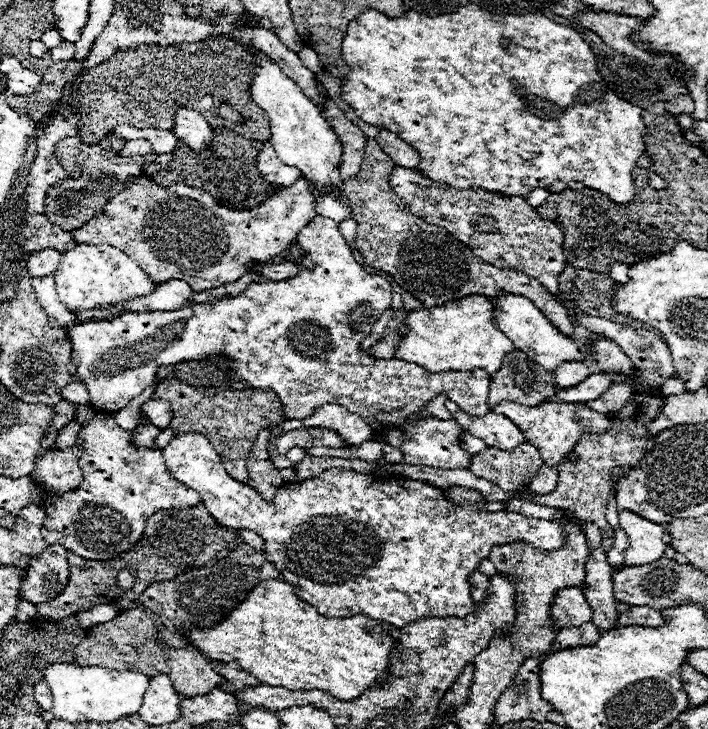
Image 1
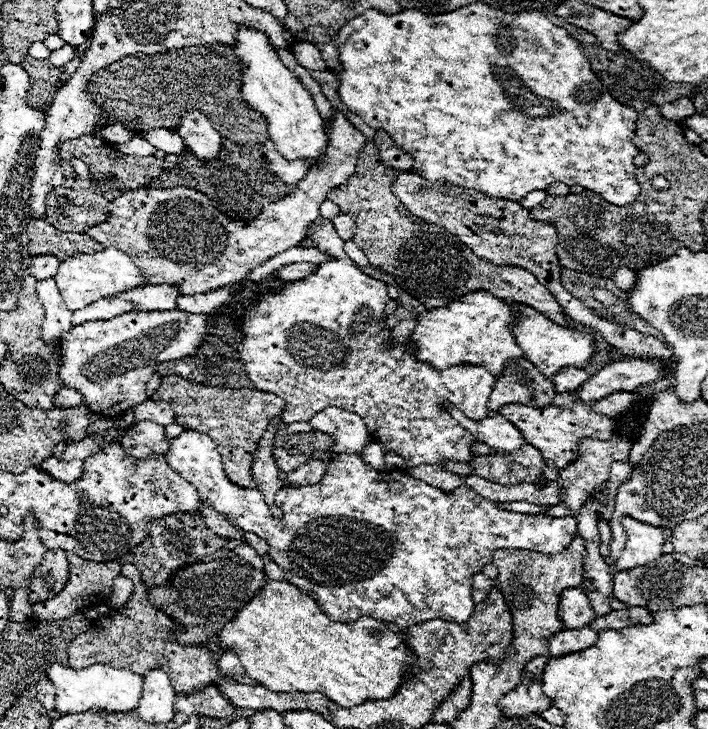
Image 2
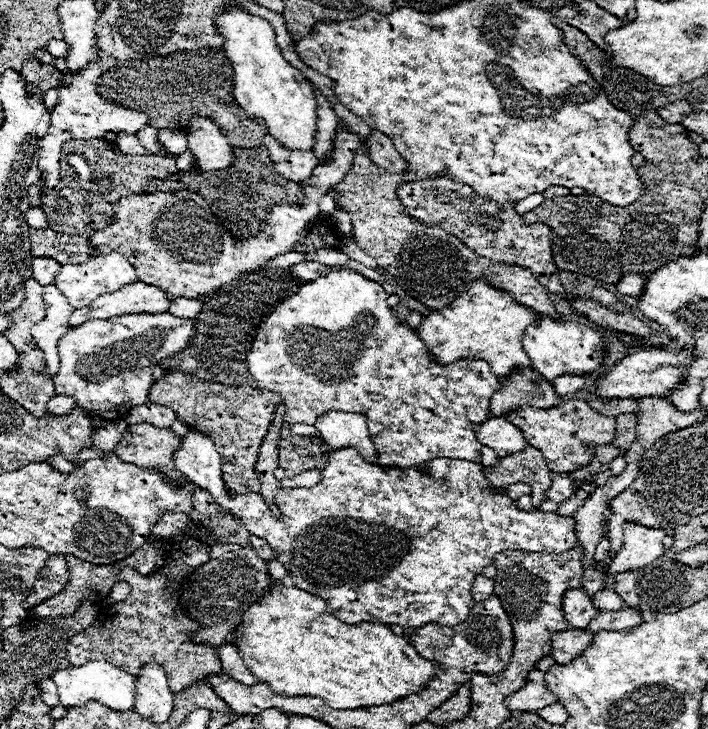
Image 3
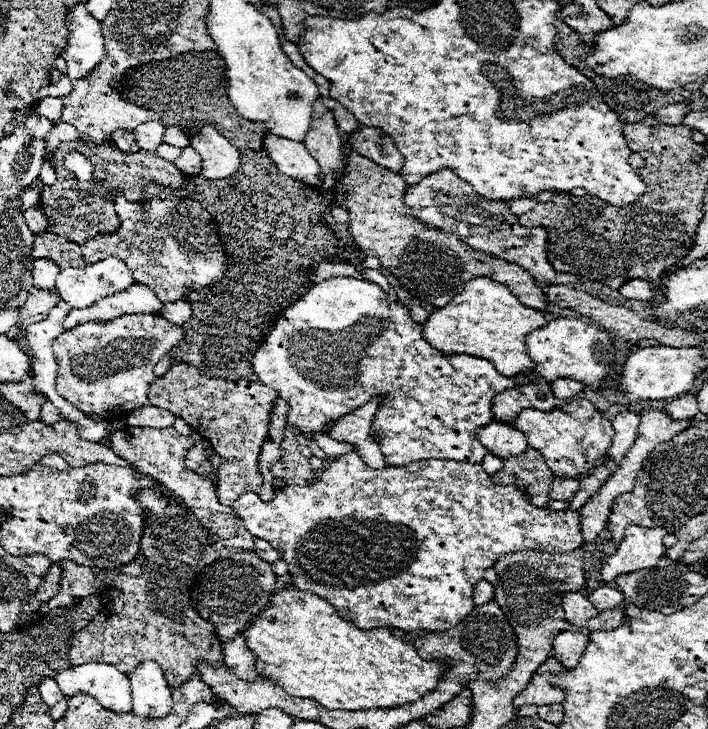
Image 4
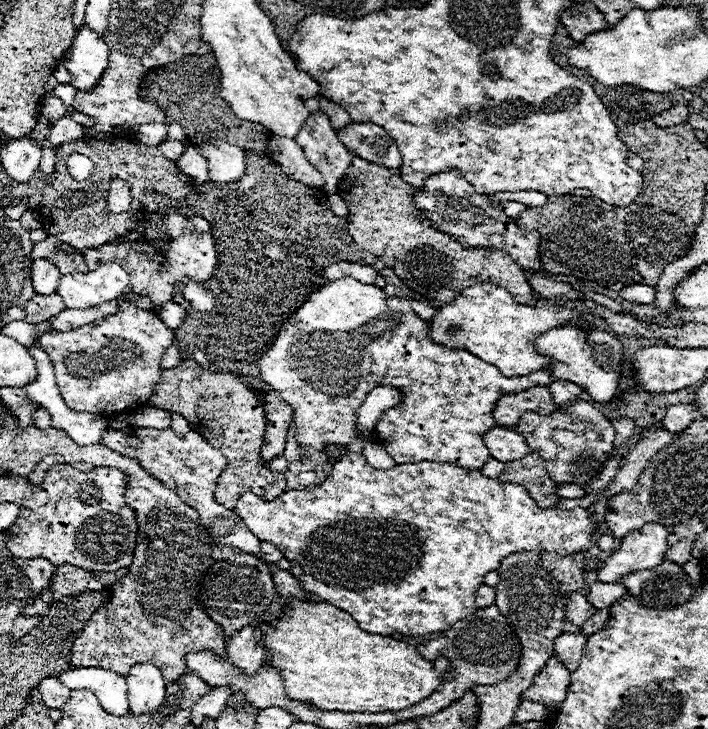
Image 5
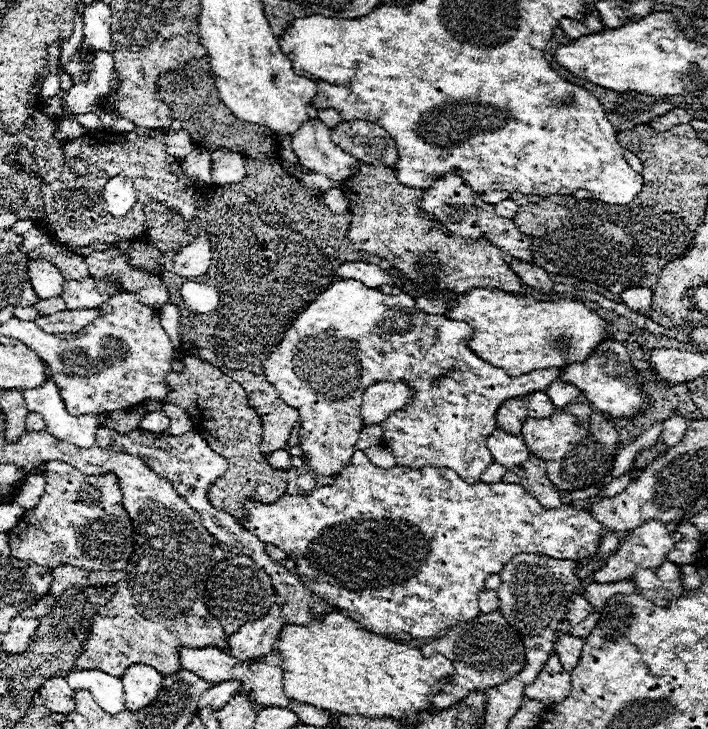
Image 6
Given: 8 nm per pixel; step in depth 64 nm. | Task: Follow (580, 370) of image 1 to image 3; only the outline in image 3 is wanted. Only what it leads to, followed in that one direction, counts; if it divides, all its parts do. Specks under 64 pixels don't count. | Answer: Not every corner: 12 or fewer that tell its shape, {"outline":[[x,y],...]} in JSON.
{"outline":[[558,376],[552,380],[558,396],[584,388],[582,376]]}

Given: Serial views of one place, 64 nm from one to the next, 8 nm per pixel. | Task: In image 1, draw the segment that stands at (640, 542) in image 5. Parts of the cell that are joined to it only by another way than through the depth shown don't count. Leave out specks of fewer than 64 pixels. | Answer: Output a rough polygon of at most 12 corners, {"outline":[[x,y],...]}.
{"outline":[[622,510],[620,528],[630,538],[624,566],[664,556],[662,524]]}

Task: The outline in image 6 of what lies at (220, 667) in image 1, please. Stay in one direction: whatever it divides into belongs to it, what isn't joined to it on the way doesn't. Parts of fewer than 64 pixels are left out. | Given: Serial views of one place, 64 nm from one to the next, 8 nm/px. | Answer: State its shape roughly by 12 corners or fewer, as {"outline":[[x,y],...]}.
{"outline":[[268,614],[244,624],[228,640],[244,662],[268,654],[284,620]]}

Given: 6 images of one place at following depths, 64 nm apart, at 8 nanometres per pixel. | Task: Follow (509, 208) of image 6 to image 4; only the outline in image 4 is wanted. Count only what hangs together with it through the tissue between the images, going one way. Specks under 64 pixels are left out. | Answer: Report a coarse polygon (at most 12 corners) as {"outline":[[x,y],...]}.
{"outline":[[512,200],[508,202],[516,216],[530,212],[536,200]]}

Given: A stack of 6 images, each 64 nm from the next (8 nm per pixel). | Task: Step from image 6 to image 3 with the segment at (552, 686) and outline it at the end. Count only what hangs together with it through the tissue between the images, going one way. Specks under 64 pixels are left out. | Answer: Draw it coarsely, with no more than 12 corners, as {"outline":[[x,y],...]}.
{"outline":[[544,656],[528,674],[526,686],[508,696],[506,706],[514,712],[534,712],[558,702],[548,692],[544,676],[556,666]]}

